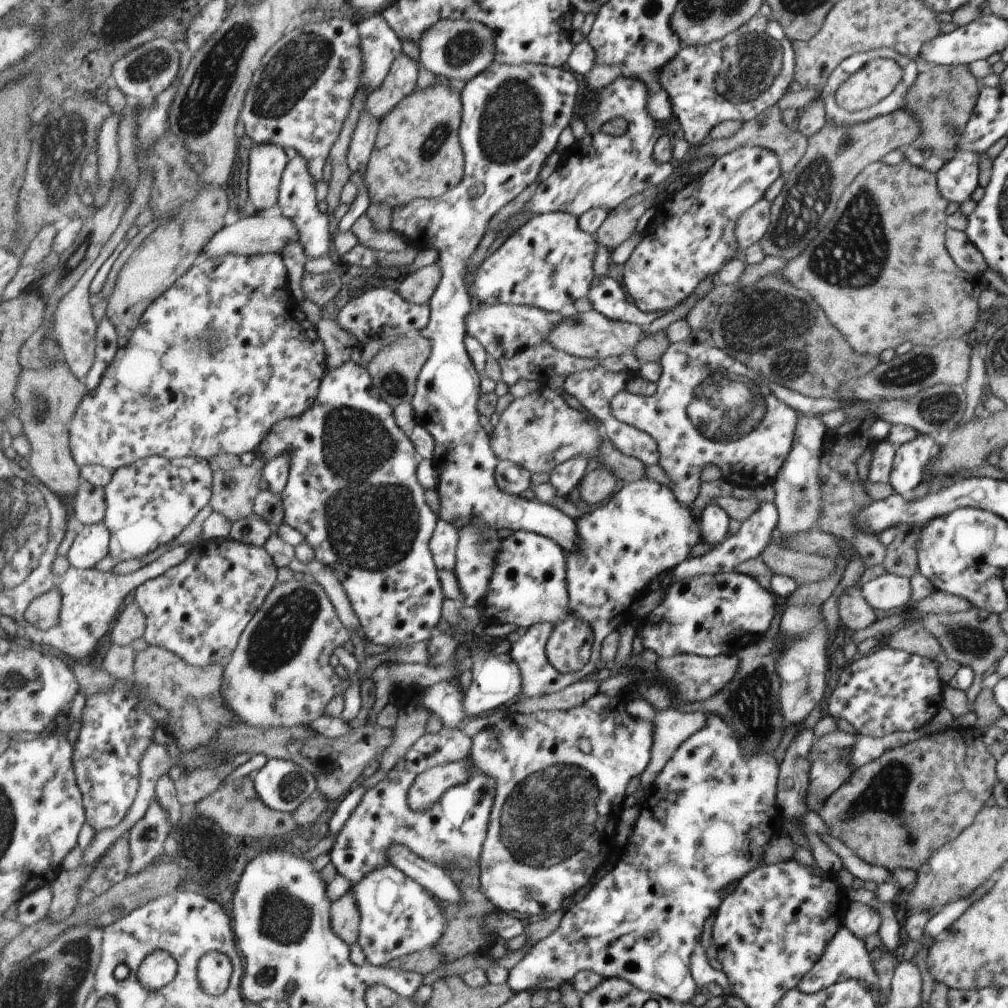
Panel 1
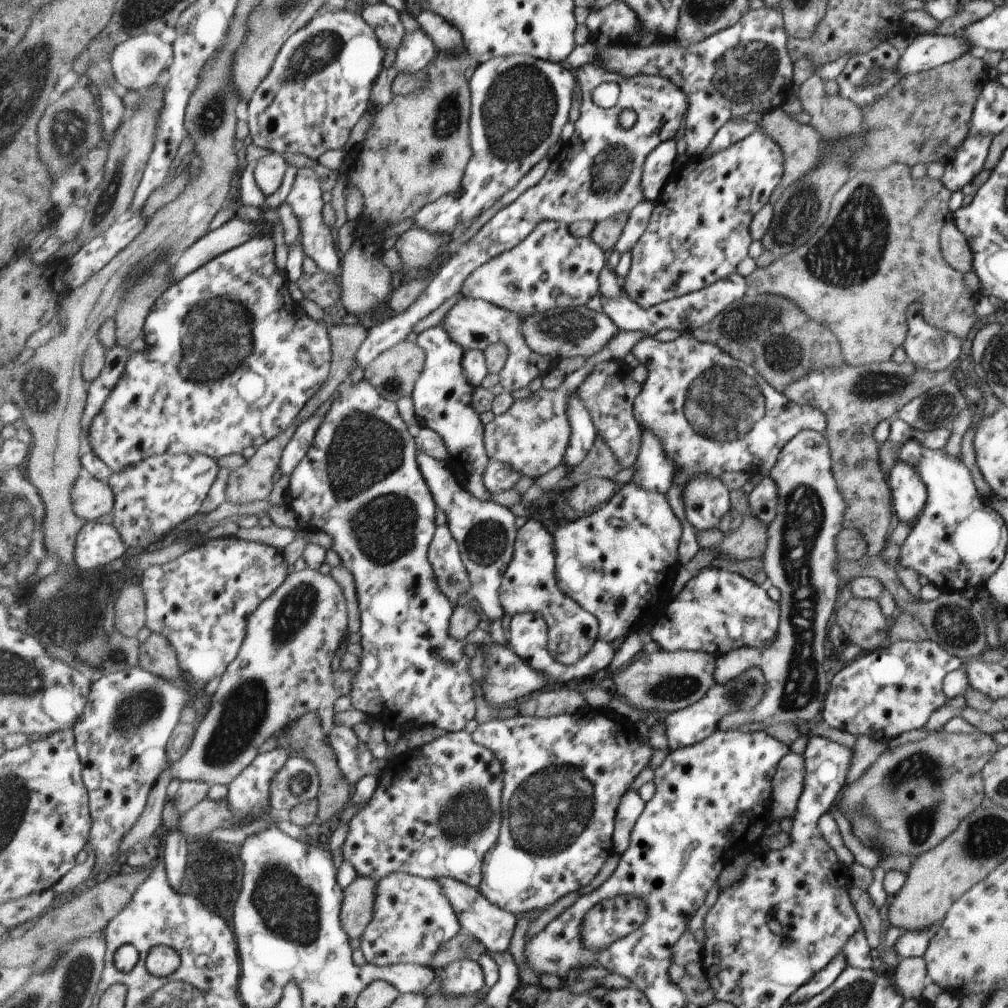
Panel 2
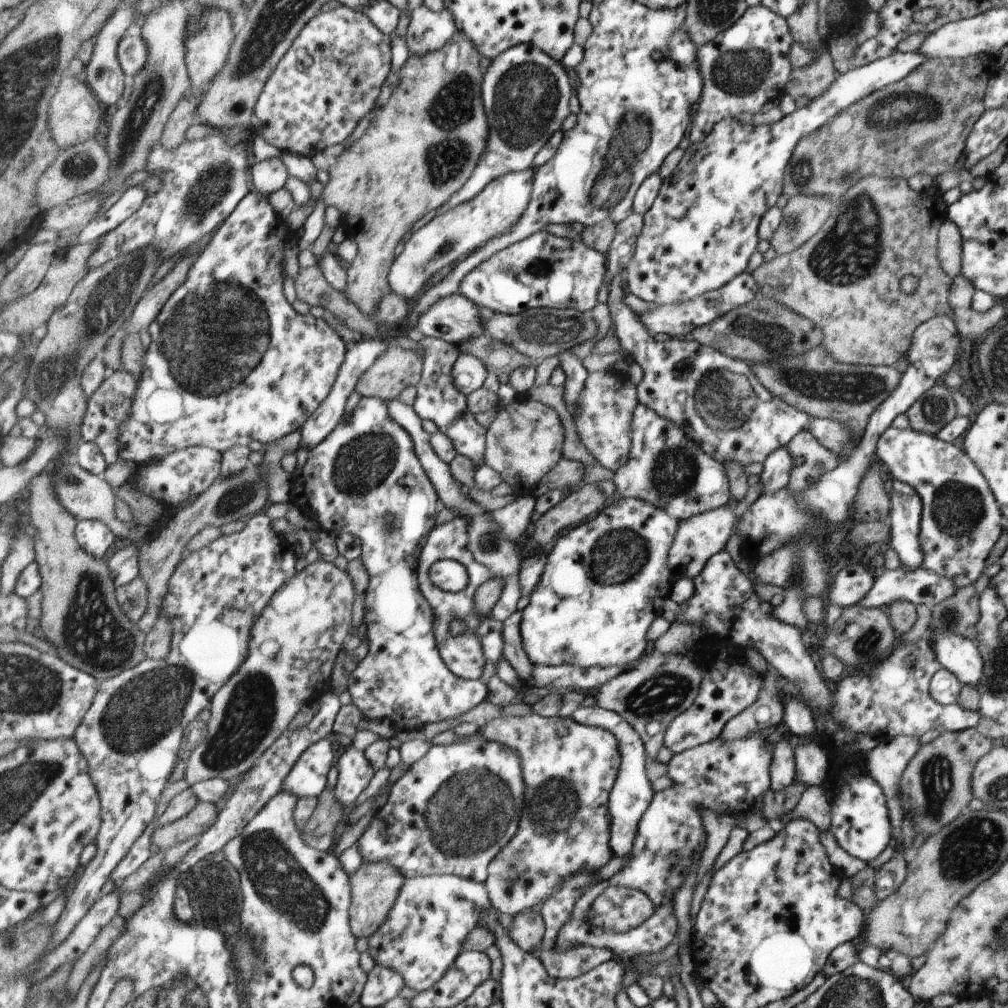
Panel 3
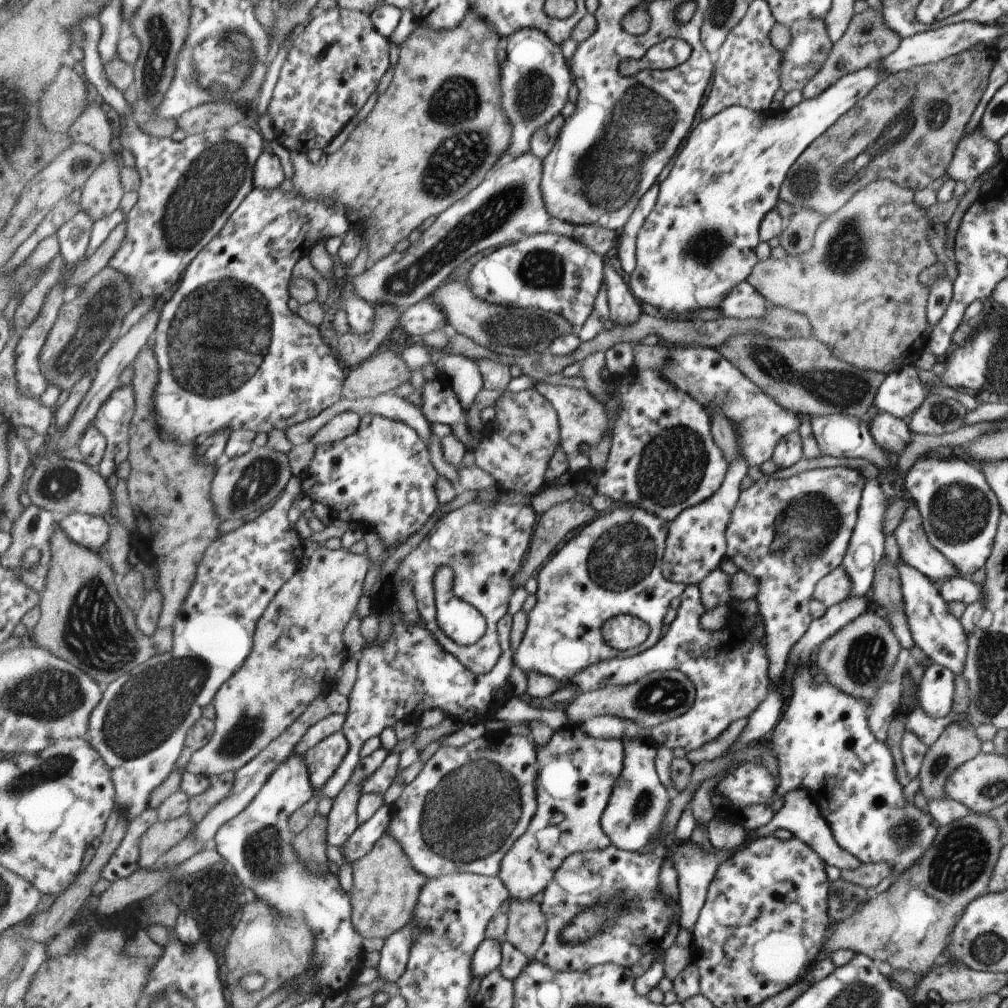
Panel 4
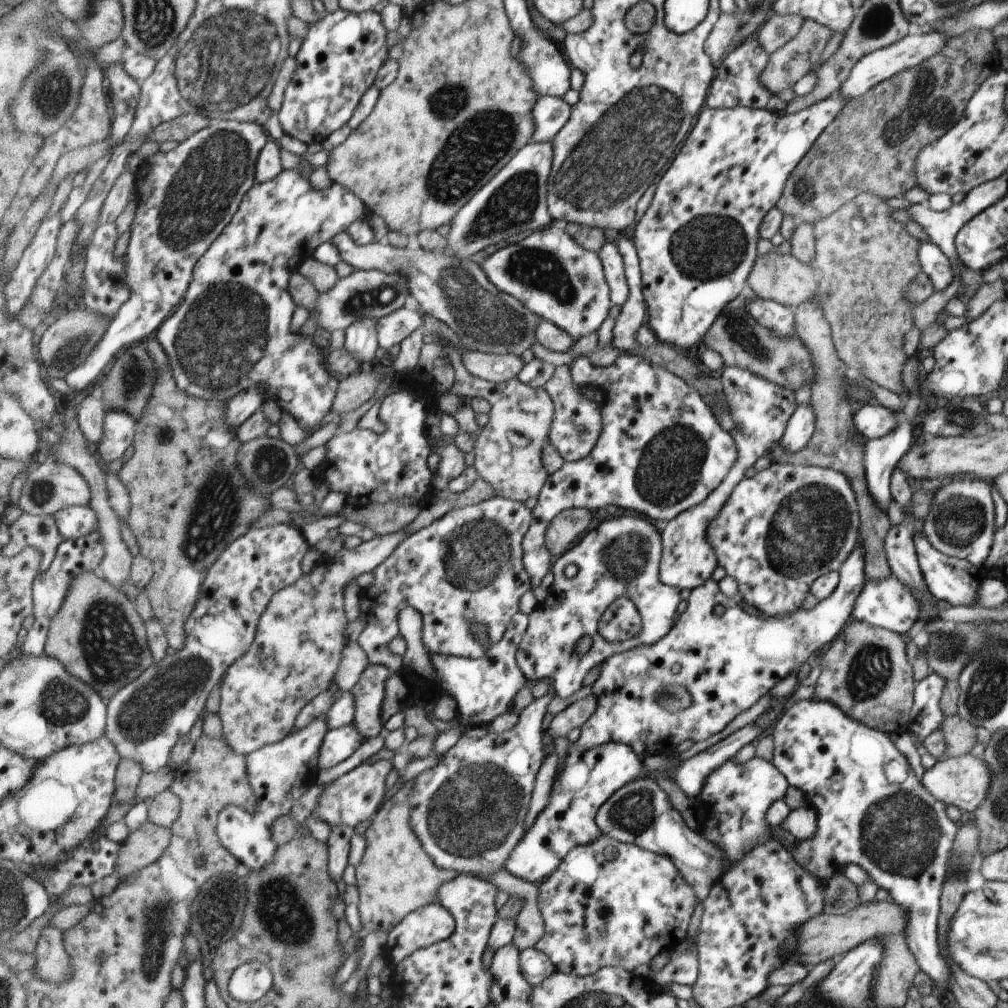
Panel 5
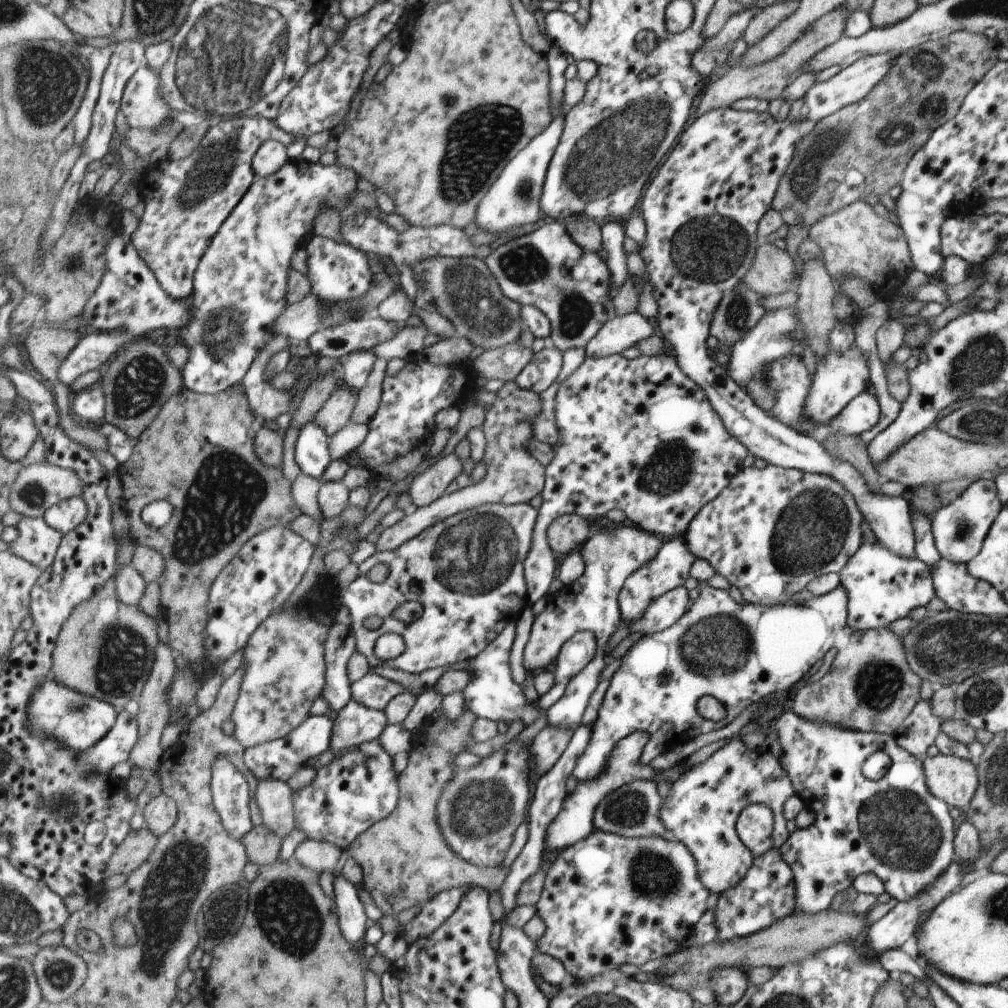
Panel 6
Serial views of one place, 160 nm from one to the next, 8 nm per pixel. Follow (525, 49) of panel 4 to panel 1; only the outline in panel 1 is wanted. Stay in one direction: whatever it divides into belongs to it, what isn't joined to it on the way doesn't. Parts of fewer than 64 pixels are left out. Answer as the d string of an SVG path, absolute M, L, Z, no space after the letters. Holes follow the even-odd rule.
M495 62L485 71L466 82L462 90L462 123L460 139L466 155L466 176L461 184L447 191L445 195L434 198L418 198L401 208L395 208L392 230L400 235L414 236L413 246L424 249L434 248L438 253L436 263L441 267L442 279L430 304L430 323L419 334L429 337L434 342L433 354L418 376L418 386L412 405L416 412L416 421L425 427L436 440L434 461L440 472L437 492L440 519L454 524L458 529L475 527L485 530L508 528L512 531L529 531L551 537L568 553L582 550L582 538L577 520L567 516L547 503L528 500L523 496L503 492L496 480L500 459L491 444L491 434L479 422L479 401L481 398L481 378L471 360L466 347L467 319L472 313L470 292L467 291L465 270L471 256L481 244L485 232L490 228L494 216L526 191L539 178L543 164L551 152L559 149L560 136L569 127L575 116L575 104L579 98L579 80L571 70L559 67L525 63L520 65Z

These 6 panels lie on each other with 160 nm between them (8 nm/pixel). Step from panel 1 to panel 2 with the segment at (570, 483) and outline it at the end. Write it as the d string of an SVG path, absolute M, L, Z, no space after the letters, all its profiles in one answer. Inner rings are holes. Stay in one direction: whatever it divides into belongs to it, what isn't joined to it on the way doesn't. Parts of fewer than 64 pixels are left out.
M577 394L569 401L568 417L572 426L572 439L564 458L564 464L568 467L567 473L587 458L599 436L591 413Z

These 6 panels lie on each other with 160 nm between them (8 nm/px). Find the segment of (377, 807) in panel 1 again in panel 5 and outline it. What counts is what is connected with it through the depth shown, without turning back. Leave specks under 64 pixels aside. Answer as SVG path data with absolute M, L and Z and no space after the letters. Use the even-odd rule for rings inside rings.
M553 690L544 697L534 699L522 710L517 724L508 731L490 731L483 738L471 738L463 734L436 767L425 770L414 780L410 796L414 810L410 825L436 865L465 875L493 875L505 868L506 860L526 833L525 818L531 806L535 778L545 758L543 716L554 696Z

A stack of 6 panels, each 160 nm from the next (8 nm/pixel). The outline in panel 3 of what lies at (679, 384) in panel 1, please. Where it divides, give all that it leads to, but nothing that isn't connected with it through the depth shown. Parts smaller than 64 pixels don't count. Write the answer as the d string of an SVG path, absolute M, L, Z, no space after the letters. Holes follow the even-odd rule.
M625 268L613 278L610 300L607 302L616 326L616 336L619 346L626 351L642 370L642 378L636 385L636 401L647 408L654 409L660 417L678 425L687 440L694 442L704 453L713 457L723 467L726 463L738 463L741 467L748 464L762 464L778 448L785 447L791 438L799 431L809 431L819 443L835 454L846 448L850 434L845 423L838 423L833 419L811 417L799 409L775 397L755 376L746 361L728 357L716 349L690 340L689 337L669 337L659 341L649 337L646 329L636 318L636 314L624 304L624 293L627 290L625 282Z

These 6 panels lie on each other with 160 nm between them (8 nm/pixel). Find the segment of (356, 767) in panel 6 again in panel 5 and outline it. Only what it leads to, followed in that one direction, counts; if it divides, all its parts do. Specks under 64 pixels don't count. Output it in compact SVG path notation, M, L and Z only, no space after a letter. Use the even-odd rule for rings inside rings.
M391 759L375 761L372 764L363 763L331 782L314 813L319 813L320 817L330 824L331 828L337 825L347 825L354 828L359 822L373 820L379 812L377 808L385 796L385 784L387 784L387 776L391 774L391 770L393 770Z

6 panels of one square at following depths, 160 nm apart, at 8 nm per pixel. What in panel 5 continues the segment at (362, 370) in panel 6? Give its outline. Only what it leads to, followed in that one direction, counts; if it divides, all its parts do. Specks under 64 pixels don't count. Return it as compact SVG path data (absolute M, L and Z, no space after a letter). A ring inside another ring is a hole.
M359 318L345 330L343 346L361 359L364 367L369 367L375 362L375 352L380 347L376 324L374 318Z

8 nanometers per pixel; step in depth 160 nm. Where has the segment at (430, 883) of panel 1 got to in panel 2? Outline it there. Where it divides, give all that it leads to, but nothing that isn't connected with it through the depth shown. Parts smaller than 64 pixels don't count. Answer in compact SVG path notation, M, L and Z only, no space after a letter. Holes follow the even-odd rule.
M439 877L437 880L440 881L445 896L454 905L455 912L458 913L465 932L477 938L489 951L502 953L509 950L513 932L517 926L517 919L520 916L493 904L478 887L472 887L466 882L449 877Z

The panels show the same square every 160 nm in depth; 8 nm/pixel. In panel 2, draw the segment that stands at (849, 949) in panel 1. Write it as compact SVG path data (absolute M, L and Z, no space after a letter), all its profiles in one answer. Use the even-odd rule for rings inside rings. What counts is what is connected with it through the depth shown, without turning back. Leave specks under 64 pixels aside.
M839 951L821 971L816 972L806 983L803 983L789 997L787 1003L797 1004L798 1002L803 1002L825 990L825 987L830 985L845 967L847 967L845 955L842 951Z

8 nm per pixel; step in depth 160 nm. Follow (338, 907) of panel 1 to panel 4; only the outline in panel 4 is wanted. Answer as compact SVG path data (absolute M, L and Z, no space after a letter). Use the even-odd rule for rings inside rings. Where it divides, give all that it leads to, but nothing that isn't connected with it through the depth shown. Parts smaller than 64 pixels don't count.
M387 832L367 856L354 862L354 885L350 894L353 896L353 924L364 939L387 939L395 932L409 925L416 918L419 898L423 888L431 878L421 874L415 864L411 864L411 856L403 850L395 838Z

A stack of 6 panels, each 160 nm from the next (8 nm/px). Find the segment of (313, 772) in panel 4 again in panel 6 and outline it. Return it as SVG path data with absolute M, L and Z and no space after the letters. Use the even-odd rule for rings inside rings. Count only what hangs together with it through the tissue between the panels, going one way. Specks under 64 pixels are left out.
M352 700L334 719L330 748L333 753L339 754L348 748L370 743L381 736L387 724L388 716L384 711L367 708Z

